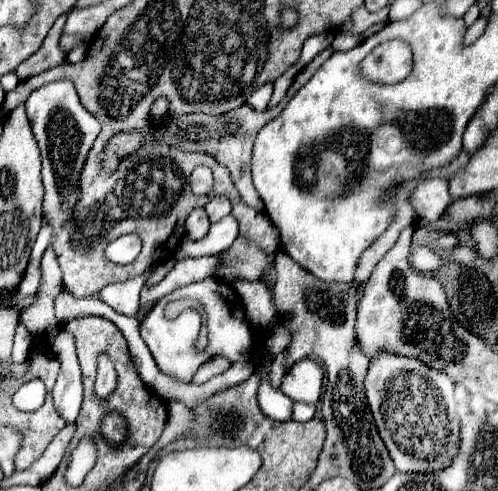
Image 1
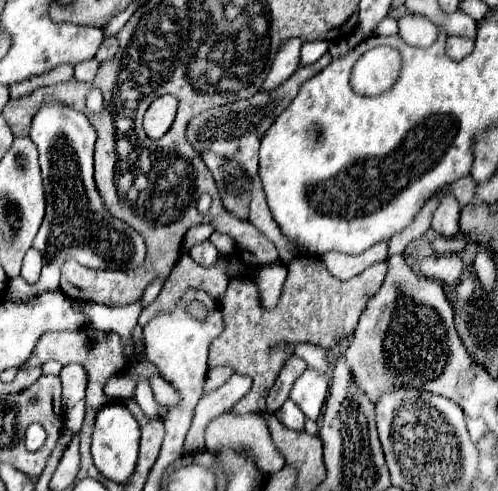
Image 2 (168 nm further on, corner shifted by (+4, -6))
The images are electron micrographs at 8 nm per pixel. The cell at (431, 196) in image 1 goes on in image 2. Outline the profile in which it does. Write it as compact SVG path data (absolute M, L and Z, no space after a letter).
M446 196L432 218L432 228L444 236L456 236L460 232L460 204L454 196Z

